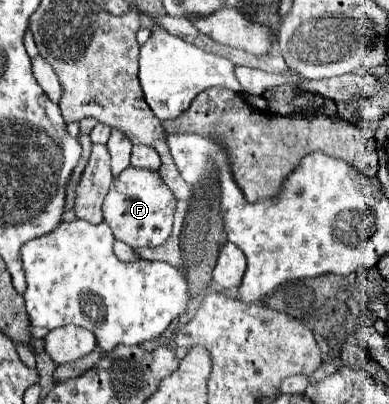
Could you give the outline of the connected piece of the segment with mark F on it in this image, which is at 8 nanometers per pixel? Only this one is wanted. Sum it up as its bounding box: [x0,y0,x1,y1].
[103,166,177,248]

